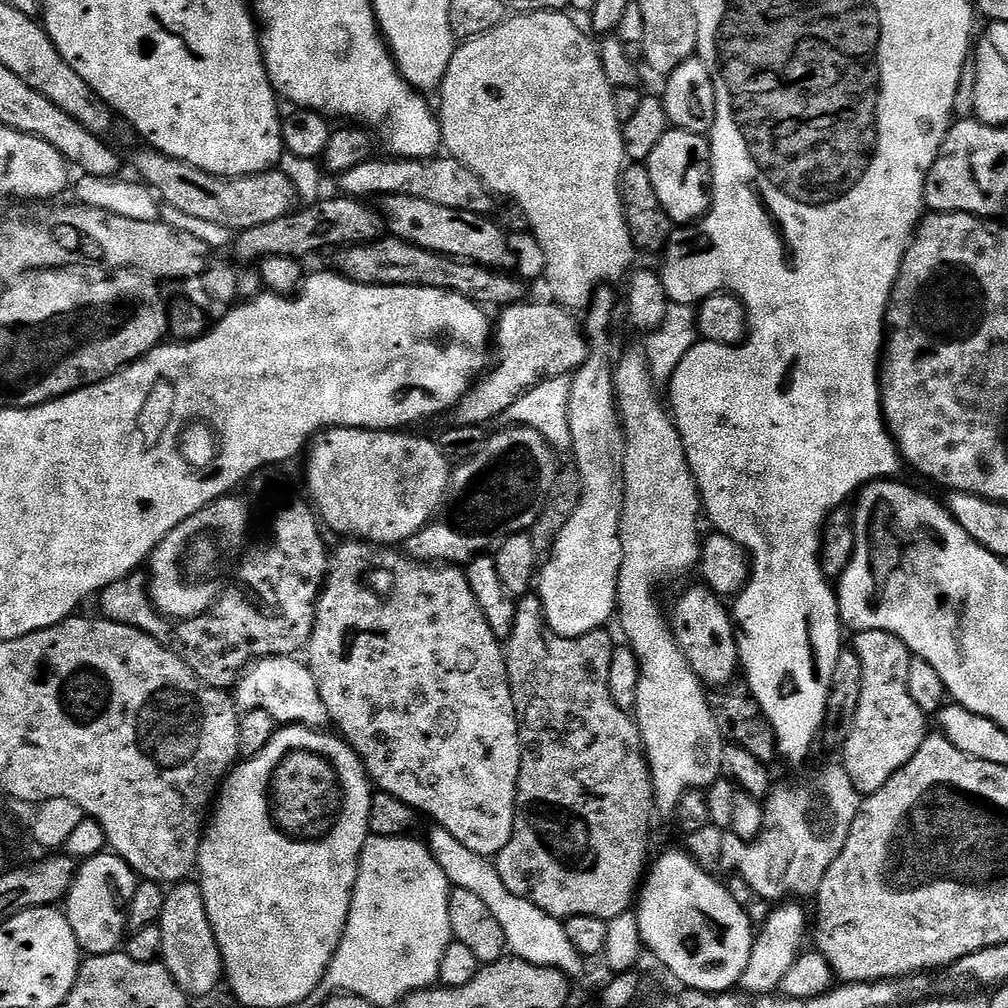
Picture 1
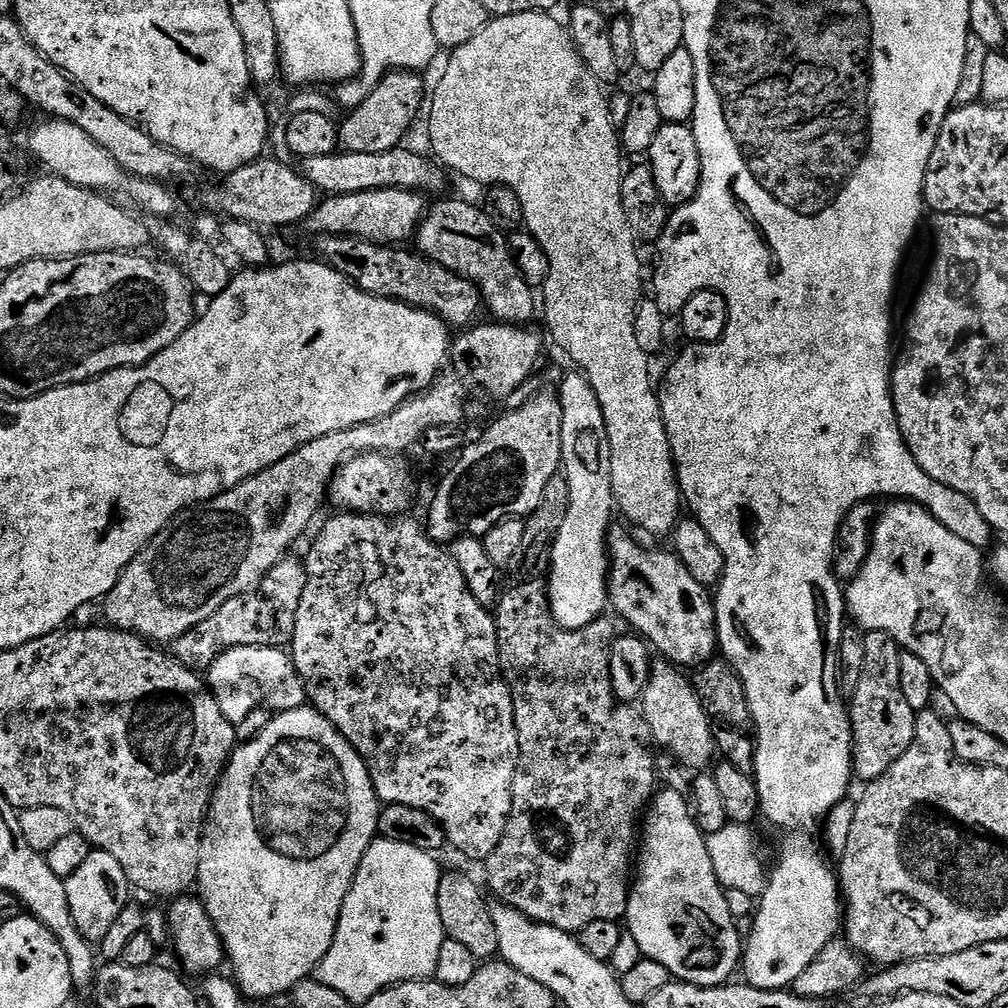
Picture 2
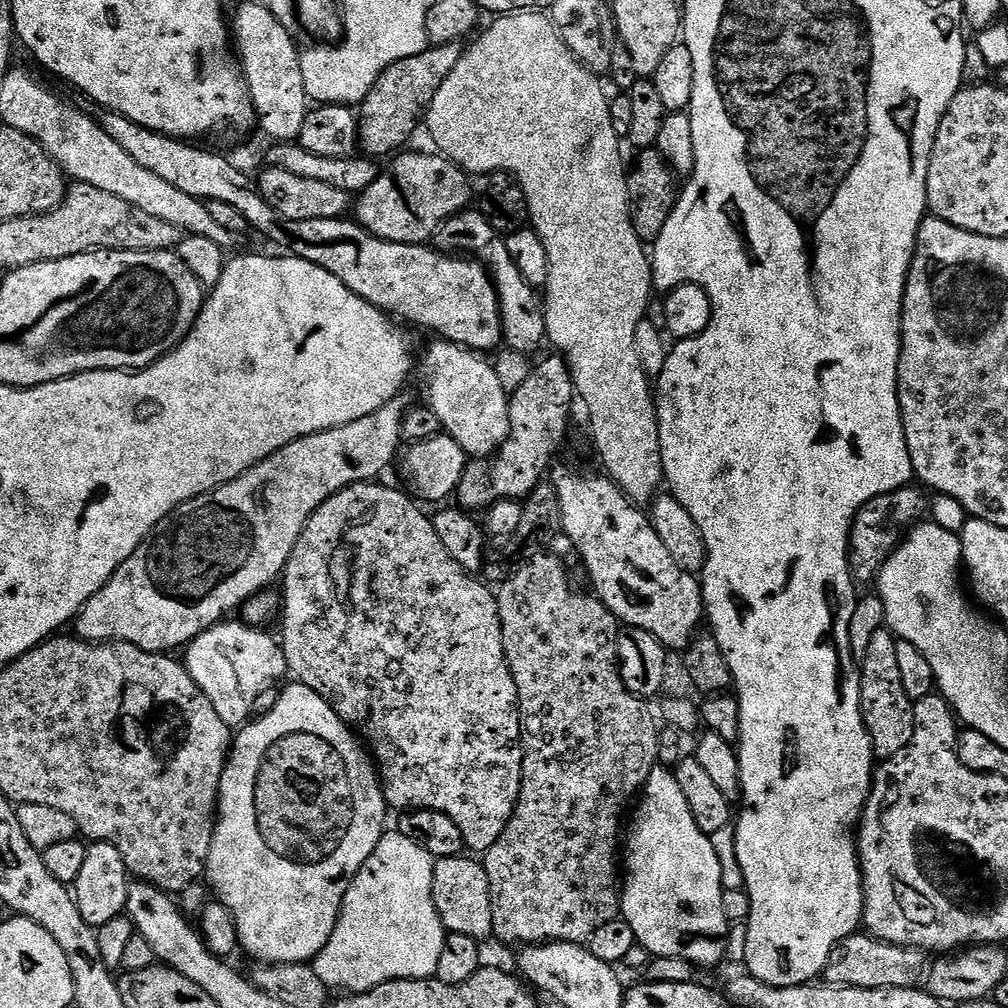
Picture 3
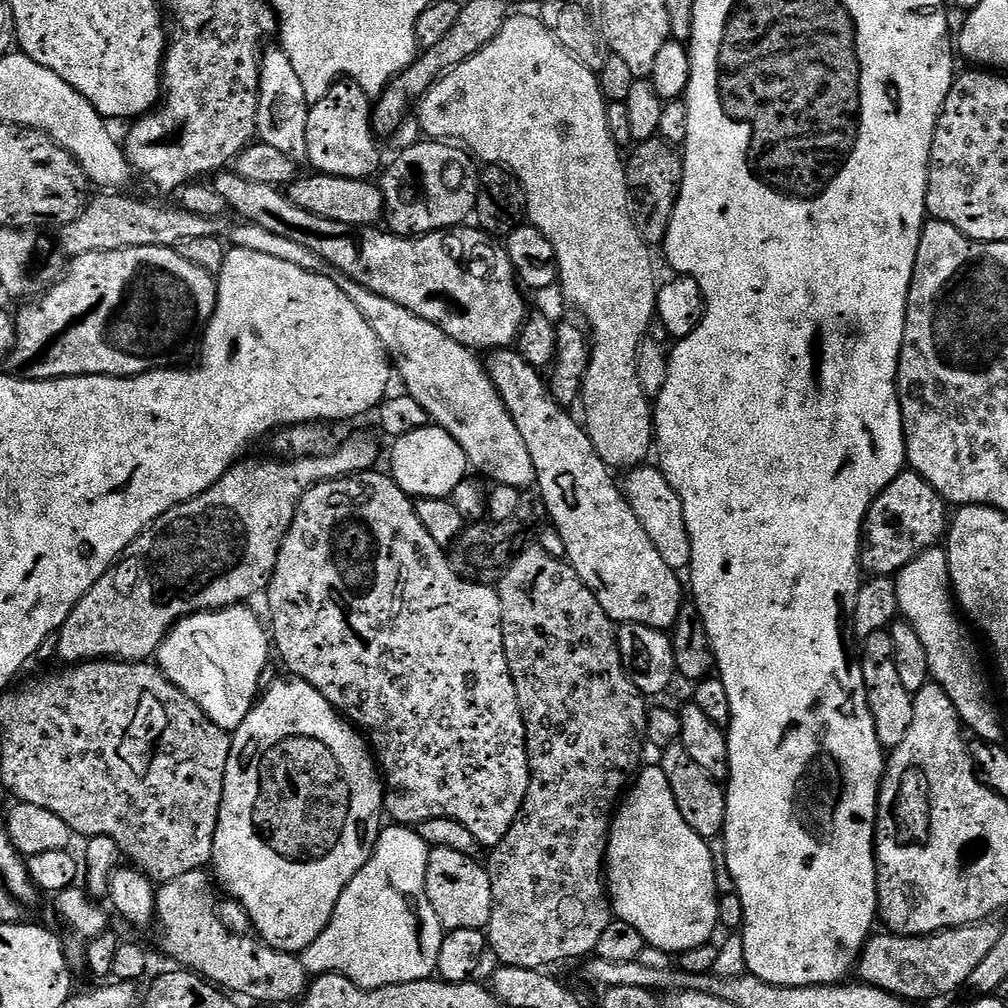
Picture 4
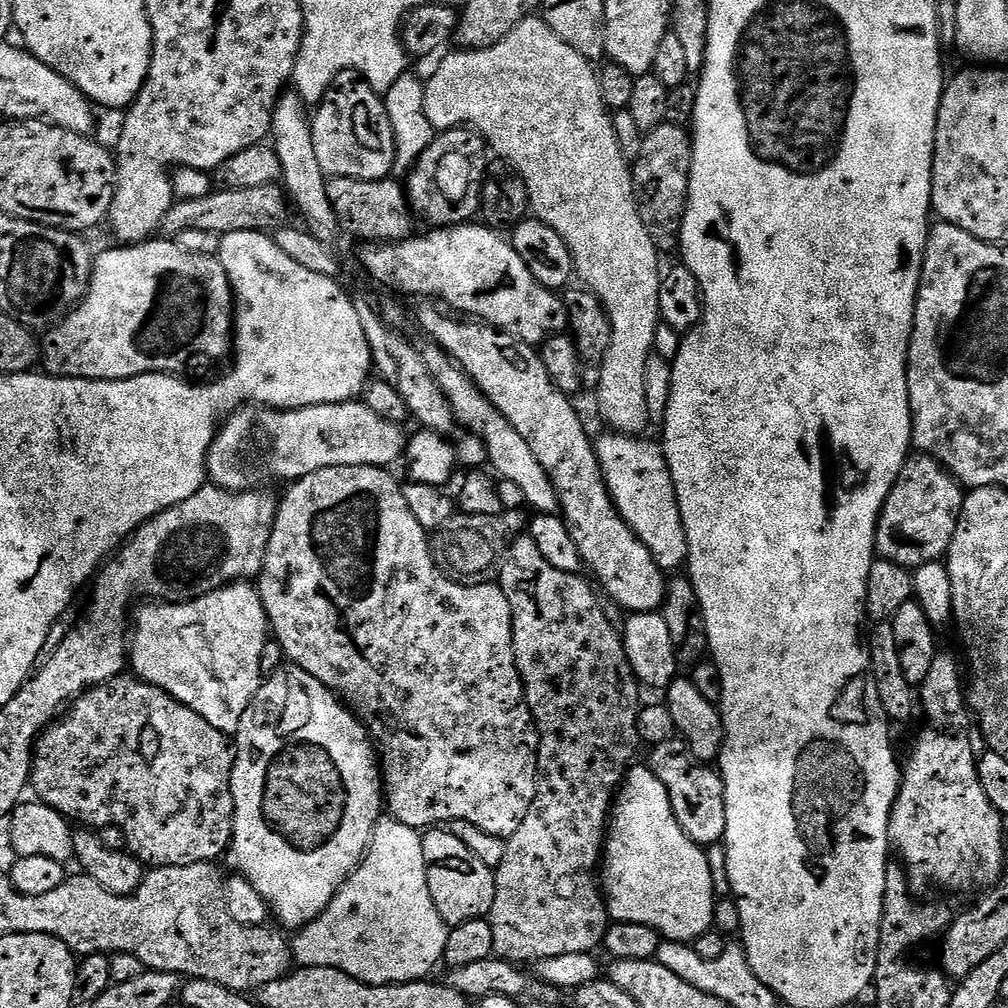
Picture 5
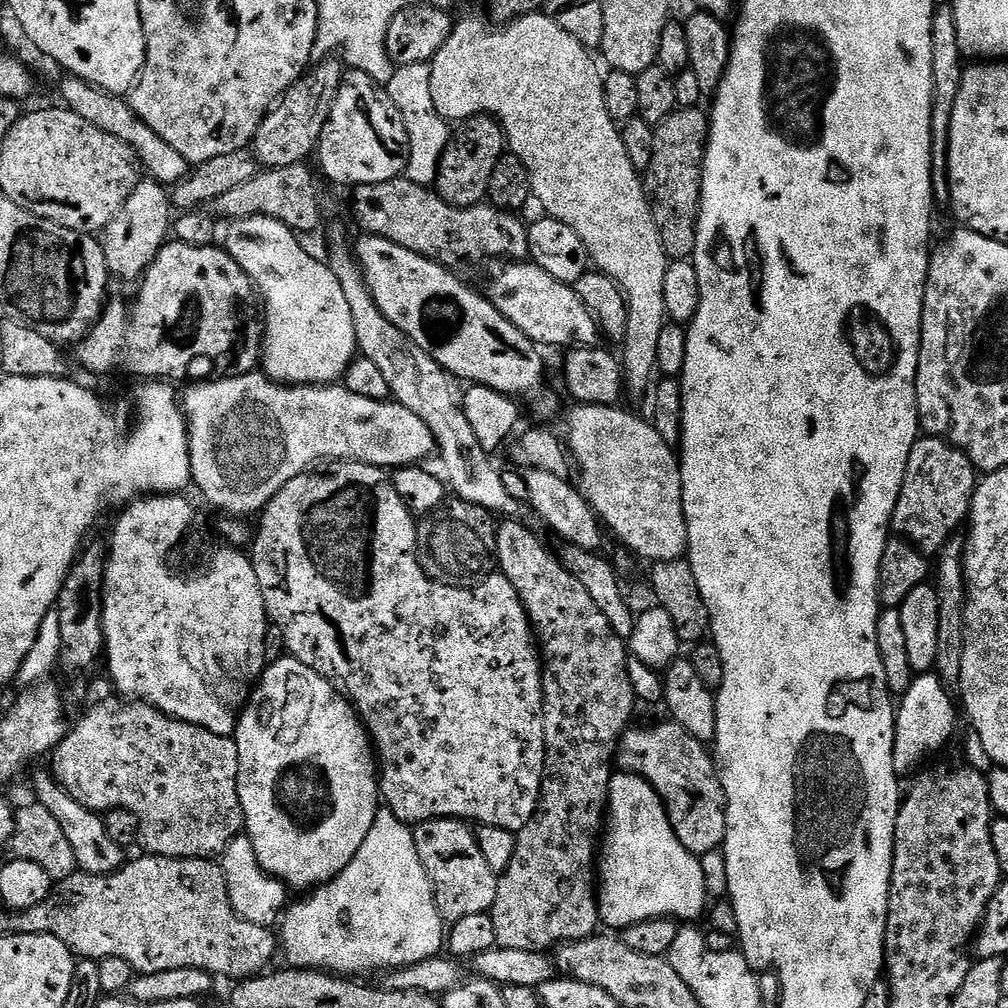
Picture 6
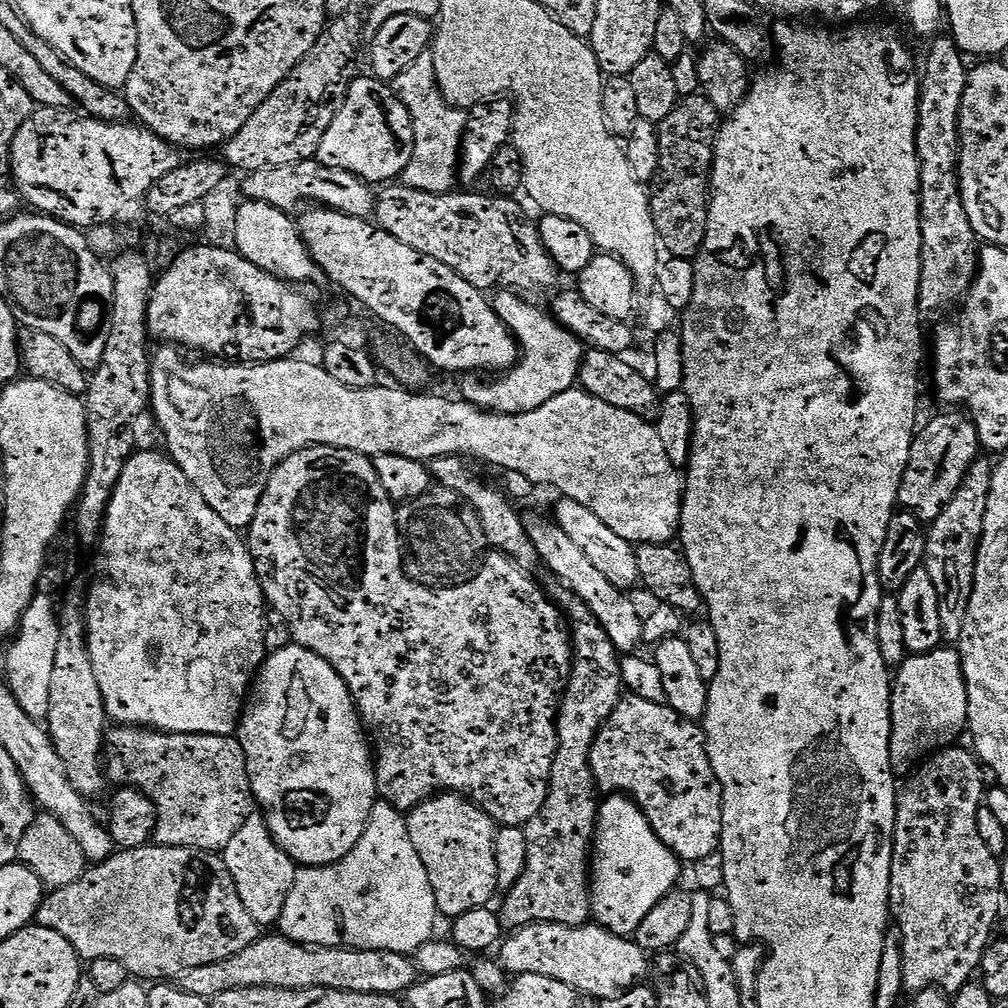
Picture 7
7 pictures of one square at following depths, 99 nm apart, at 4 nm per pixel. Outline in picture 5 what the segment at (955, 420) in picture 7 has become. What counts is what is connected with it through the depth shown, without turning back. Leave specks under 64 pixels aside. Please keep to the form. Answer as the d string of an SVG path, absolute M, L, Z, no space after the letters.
M923 454L909 455L890 494L884 499L880 520L876 523L876 552L883 559L892 560L909 570L943 561L948 555L948 547L954 538L954 530L962 514L965 495L965 489L960 481L934 457Z

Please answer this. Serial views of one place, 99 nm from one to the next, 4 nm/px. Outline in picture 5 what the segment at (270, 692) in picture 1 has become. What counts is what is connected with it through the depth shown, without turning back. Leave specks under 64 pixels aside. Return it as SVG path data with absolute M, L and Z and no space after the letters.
M237 582L235 584L228 584L225 588L214 590L205 596L200 596L197 600L148 602L145 604L148 604L145 608L140 608L137 612L135 609L134 612L134 631L130 636L131 671L139 679L145 680L147 684L153 684L156 688L161 688L164 692L169 692L178 702L182 702L187 708L194 710L202 718L206 718L206 722L210 722L210 726L214 726L219 732L225 734L235 733L236 727L240 724L242 714L248 709L250 702L256 697L256 692L260 689L262 683L260 667L264 664L264 643L270 640L268 615L264 612L264 599L260 597L259 591L251 583Z

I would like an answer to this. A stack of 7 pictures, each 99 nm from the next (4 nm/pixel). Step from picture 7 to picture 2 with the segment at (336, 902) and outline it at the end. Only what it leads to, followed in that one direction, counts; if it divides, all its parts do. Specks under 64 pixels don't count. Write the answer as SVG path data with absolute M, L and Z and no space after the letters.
M377 838L372 841L371 846L366 850L362 862L358 866L358 874L354 878L352 888L346 894L346 902L342 902L342 914L338 918L338 930L334 934L334 942L326 954L326 958L319 966L318 979L321 984L330 986L330 990L338 990L353 1005L363 1006L374 994L378 994L387 988L395 988L402 982L411 980L426 980L435 977L438 966L438 954L442 954L442 942L445 940L442 918L438 914L438 886L442 868L436 865L437 857L426 850L418 850L418 846L410 846L410 842L398 842L397 840L386 840Z

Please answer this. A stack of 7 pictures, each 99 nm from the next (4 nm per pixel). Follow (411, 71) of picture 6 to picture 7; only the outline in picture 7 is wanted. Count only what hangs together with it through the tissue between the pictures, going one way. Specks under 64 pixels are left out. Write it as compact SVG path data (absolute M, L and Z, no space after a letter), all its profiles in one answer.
M431 51L424 52L418 62L406 66L402 74L391 80L390 87L402 106L406 106L414 126L414 154L408 164L407 179L412 179L409 181L424 192L449 191L458 180L464 127L469 113L446 102L436 81Z

